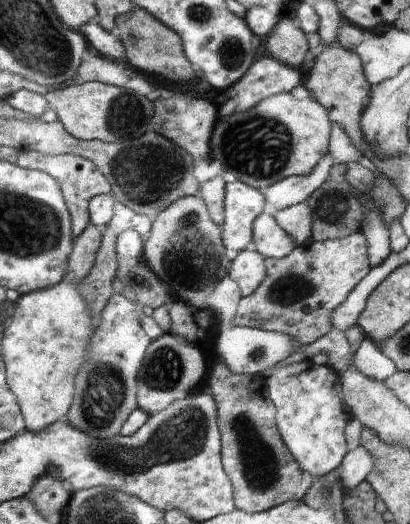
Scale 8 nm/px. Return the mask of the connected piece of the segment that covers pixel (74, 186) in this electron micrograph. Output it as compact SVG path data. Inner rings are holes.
M26 148L18 153L16 165L21 168L47 173L49 177L55 179L55 183L59 185L59 189L64 193L68 211L72 214L73 237L78 237L83 232L83 229L90 225L90 215L88 211L89 201L92 201L93 197L101 194L110 194L111 192L111 187L109 183L107 183L107 179L101 175L99 169L97 169L91 161L72 154L43 154L39 153L39 151Z

